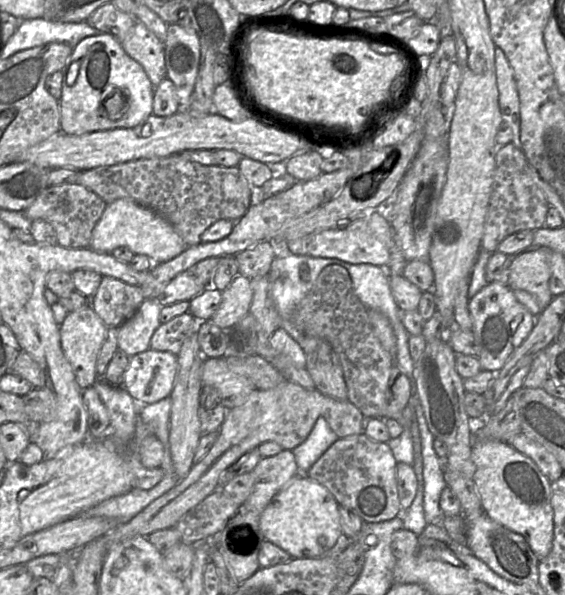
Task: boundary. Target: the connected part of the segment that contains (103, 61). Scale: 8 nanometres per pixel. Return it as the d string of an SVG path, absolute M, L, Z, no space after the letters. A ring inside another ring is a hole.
M99 33L94 36L89 36L82 39L72 50L70 57L68 58L62 71L62 95L58 100L60 108L60 130L67 135L82 135L95 131L104 131L115 128L133 128L144 122L151 114L153 114L153 101L154 101L154 90L155 87L151 83L148 75L146 74L143 67L133 58L131 58L125 50L122 48L120 41L114 36L107 33ZM115 92L120 92L126 101L126 113L118 120L111 120L104 108L104 101Z

